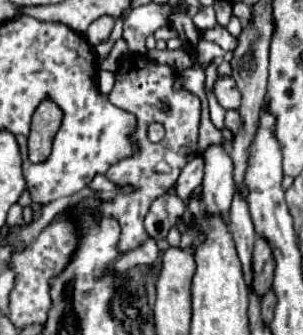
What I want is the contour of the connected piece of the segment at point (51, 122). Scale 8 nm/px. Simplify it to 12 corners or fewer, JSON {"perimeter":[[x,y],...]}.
{"perimeter":[[45,98],[33,114],[29,160],[49,156],[63,112]]}

